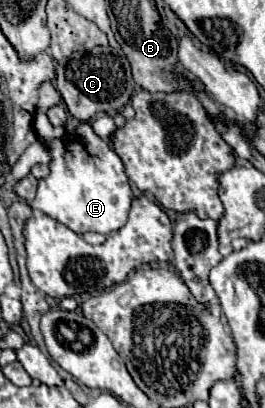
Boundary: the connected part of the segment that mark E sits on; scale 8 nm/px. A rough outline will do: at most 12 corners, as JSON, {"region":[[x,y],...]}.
{"region":[[89,124],[51,140],[33,208],[77,234],[127,222],[121,158]]}

